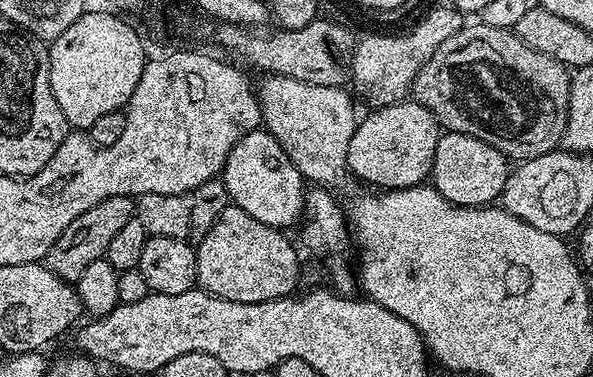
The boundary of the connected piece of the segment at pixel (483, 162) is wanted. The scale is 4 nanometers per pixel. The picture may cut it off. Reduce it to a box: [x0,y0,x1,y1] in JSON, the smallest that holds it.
[429,131,508,208]

